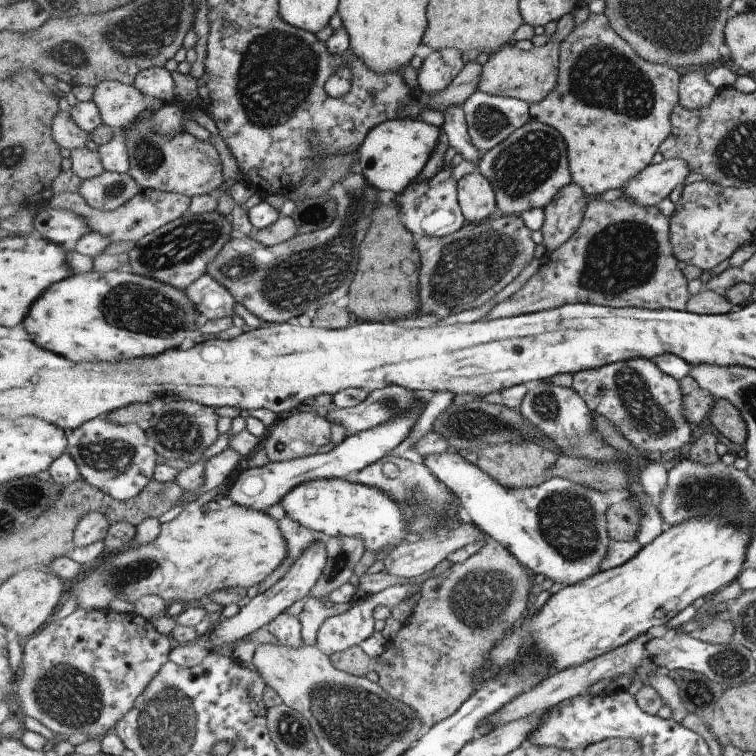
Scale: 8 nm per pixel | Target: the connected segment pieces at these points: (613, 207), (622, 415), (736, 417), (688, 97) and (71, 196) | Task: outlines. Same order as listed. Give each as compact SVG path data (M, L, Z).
M625 197L609 202L589 199L584 222L576 234L555 251L546 253L535 276L521 290L497 303L483 320L510 319L571 303L685 311L692 295L689 294L689 280L681 271L683 264L679 262L673 248L672 218L665 216L659 206L642 207Z
M631 359L579 371L573 375L571 387L591 410L616 425L621 435L643 454L643 460L650 452L656 456L667 450L681 450L696 436L697 430L686 415L681 381L663 372L655 360Z
M716 399L716 406L712 408L708 420L717 429L721 436L733 444L744 444L746 437L746 426L739 411L729 402Z
M716 65L689 69L688 73L680 78L680 102L690 111L707 108L717 96L717 87L707 82L707 74L711 74Z
M142 188L127 204L114 211L94 209L86 202L86 198L83 198L83 195L79 193L65 192L51 199L51 208L84 215L88 219L93 231L97 231L113 242L115 240L139 242L144 236L188 214L189 206L191 206L191 197L189 195L152 188Z

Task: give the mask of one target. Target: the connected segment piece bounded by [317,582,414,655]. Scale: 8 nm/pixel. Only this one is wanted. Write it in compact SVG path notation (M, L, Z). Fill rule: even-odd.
M396 584L376 593L368 594L369 596L361 600L360 603L350 604L350 607L339 615L334 615L325 619L319 627L317 634L317 647L319 647L325 654L332 655L336 652L347 650L351 647L356 647L367 640L373 632L375 632L375 608L377 606L385 605L390 608L397 606L399 602L403 602L409 596L410 586L414 584Z

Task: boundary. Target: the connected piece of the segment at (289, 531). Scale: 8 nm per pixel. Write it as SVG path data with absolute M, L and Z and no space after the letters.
M283 515L279 517L283 532L285 535L285 546L287 546L287 558L283 564L273 574L267 576L261 584L258 584L255 593L261 594L273 588L297 562L297 559L314 543L325 543L327 535L314 531L303 526L300 522L293 520L290 516Z

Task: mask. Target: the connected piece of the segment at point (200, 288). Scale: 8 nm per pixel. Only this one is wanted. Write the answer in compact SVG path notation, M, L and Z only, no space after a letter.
M203 275L184 289L204 320L233 317L235 297L211 275Z

